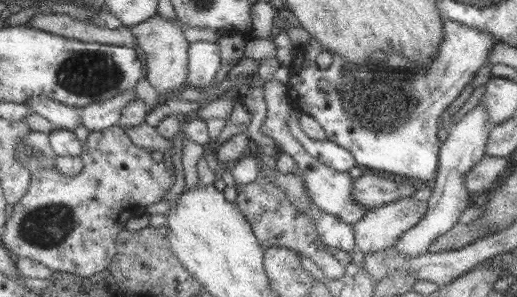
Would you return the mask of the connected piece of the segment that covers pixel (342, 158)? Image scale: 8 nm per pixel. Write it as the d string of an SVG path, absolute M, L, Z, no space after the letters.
M291 107L291 114L286 120L287 128L294 136L294 139L296 139L296 142L300 143L300 146L310 155L310 157L320 161L323 165L334 169L334 171L341 173L347 173L350 168L356 166L352 155L342 147L336 145L336 143L327 140L318 141L309 139L309 137L300 129L297 120L298 112L300 111Z

